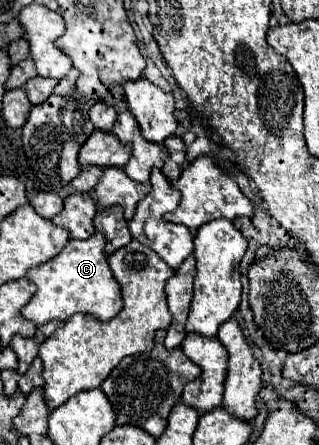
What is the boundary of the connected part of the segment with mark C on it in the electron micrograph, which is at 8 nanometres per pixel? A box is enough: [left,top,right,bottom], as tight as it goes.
[21,233,123,325]

